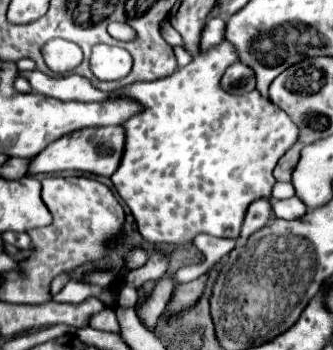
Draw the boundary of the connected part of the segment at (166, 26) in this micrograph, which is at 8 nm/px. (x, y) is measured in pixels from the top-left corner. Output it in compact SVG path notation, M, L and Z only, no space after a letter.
M164 19L164 21L160 23L160 33L162 33L162 37L164 37L170 45L182 45L180 33L170 27L170 21L168 21L168 19Z

